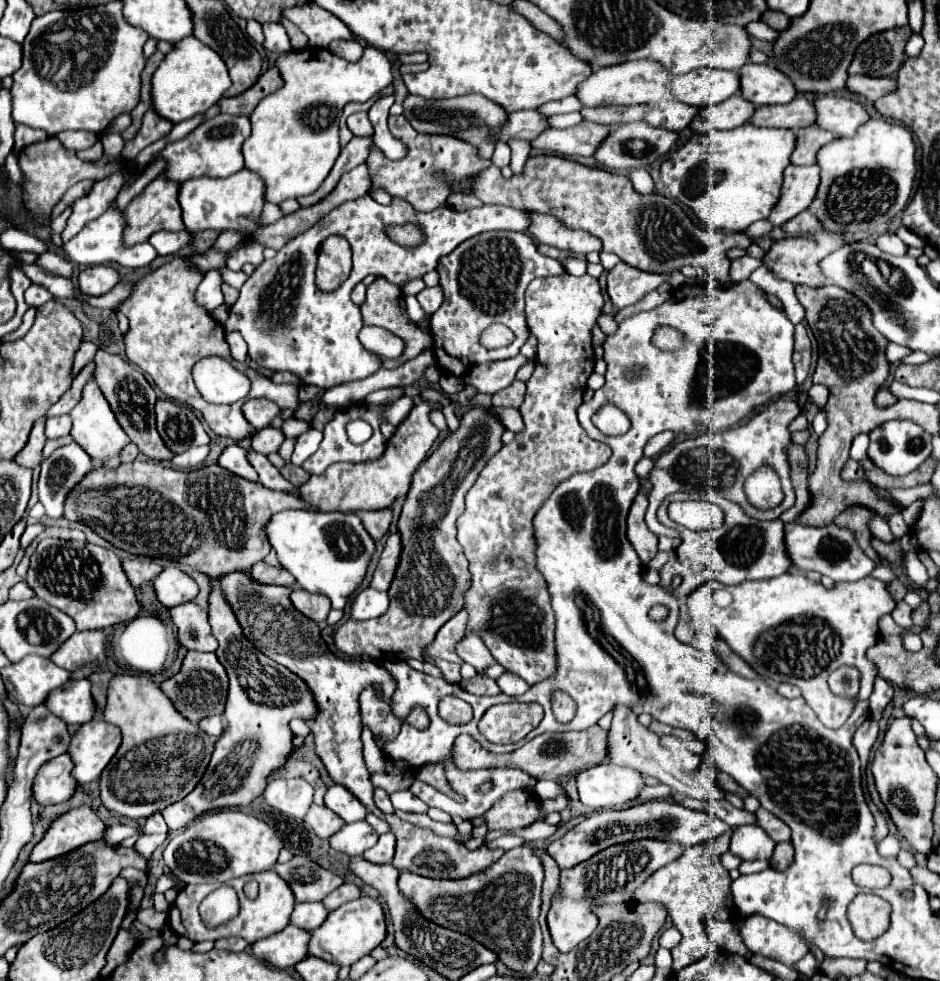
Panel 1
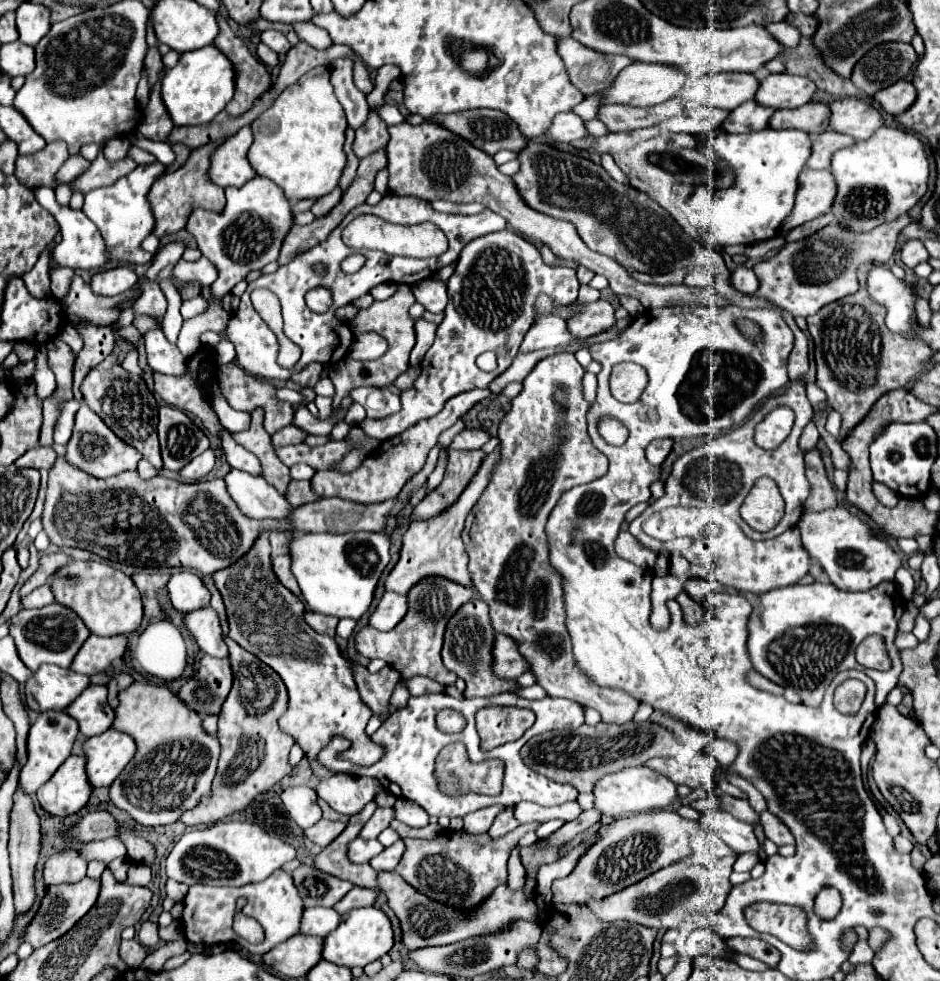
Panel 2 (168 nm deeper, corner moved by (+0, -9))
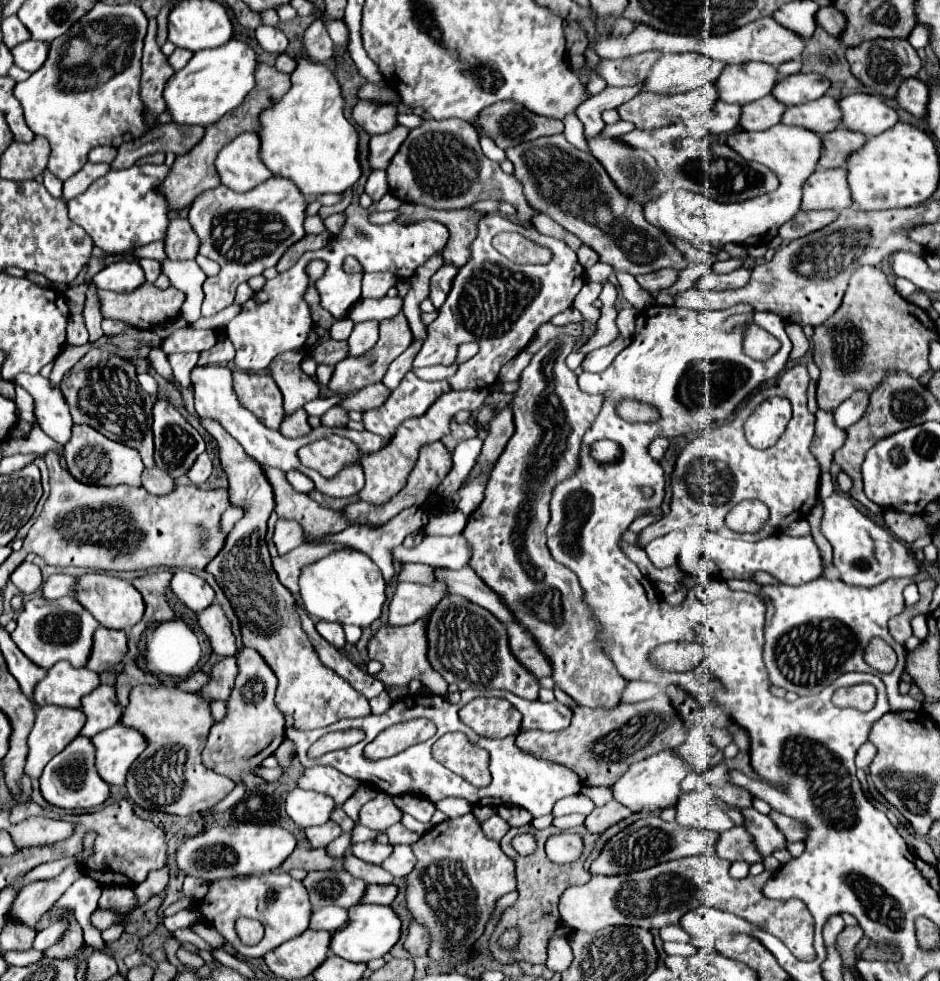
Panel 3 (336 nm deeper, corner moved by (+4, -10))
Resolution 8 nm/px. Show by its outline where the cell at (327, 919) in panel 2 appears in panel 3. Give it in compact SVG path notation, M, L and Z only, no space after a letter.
M325 906L321 910L315 910L311 916L311 928L313 930L329 930L335 932L347 924L347 910L337 906Z

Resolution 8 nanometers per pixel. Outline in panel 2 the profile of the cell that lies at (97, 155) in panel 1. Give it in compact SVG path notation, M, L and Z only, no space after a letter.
M80 154L69 156L55 176L57 184L60 185L70 182L85 172L89 168L90 164L91 163Z

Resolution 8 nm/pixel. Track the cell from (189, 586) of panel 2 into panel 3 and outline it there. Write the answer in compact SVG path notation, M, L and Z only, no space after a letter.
M183 570L175 572L173 574L173 580L171 580L171 590L193 612L205 610L215 600L213 588L201 576L197 576L193 572L183 572Z

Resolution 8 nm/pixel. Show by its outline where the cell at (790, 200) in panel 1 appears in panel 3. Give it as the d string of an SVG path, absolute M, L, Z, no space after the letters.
M819 168L805 182L801 210L843 210L849 206L853 206L853 198L847 184L847 168Z

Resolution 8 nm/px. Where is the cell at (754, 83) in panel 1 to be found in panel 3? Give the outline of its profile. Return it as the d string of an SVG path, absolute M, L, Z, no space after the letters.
M799 72L793 76L781 78L771 94L777 100L781 100L785 106L797 106L797 104L809 102L813 98L821 98L829 88L831 88L829 78L825 80L825 76L821 76L821 74Z

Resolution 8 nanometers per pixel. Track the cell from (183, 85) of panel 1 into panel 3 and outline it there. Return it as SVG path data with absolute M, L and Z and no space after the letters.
M231 40L221 48L201 50L193 54L187 66L175 72L165 86L165 102L167 110L173 116L173 122L195 126L215 124L223 114L237 108L255 88L255 68L257 54L249 44L241 40Z

